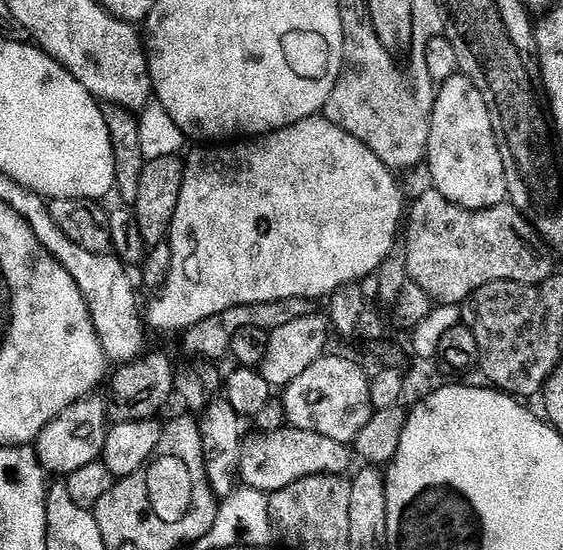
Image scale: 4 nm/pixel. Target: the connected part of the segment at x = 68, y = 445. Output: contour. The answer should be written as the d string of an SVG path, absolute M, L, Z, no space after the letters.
M97 395L82 397L75 405L65 409L52 423L48 423L38 433L32 448L38 455L38 464L47 474L69 475L80 471L80 467L95 464L101 458L102 448L108 432L108 405Z

